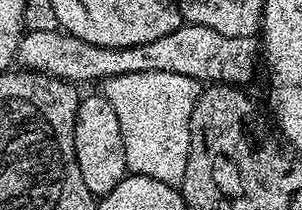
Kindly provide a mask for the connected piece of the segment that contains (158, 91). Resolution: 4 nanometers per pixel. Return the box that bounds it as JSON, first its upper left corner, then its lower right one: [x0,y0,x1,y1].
[102,73,200,187]

